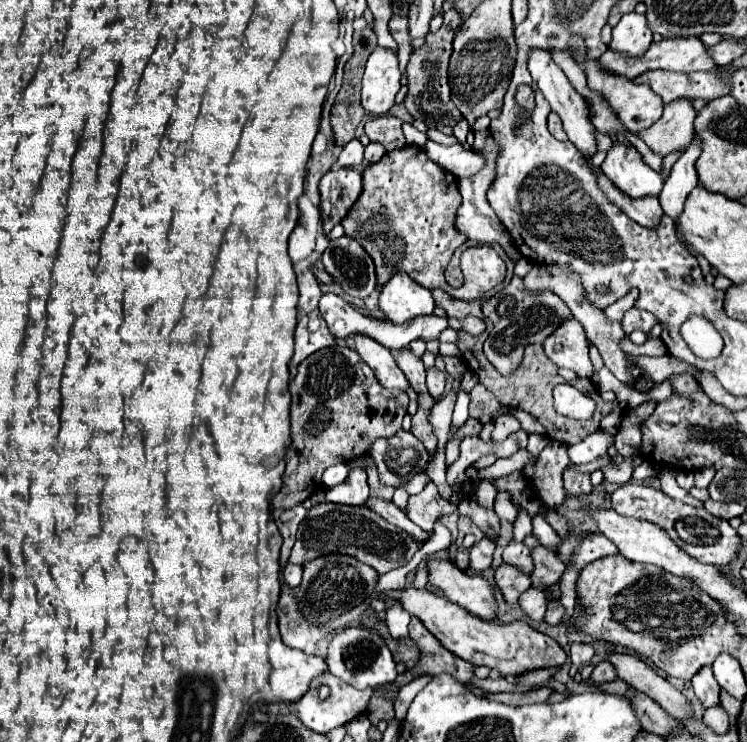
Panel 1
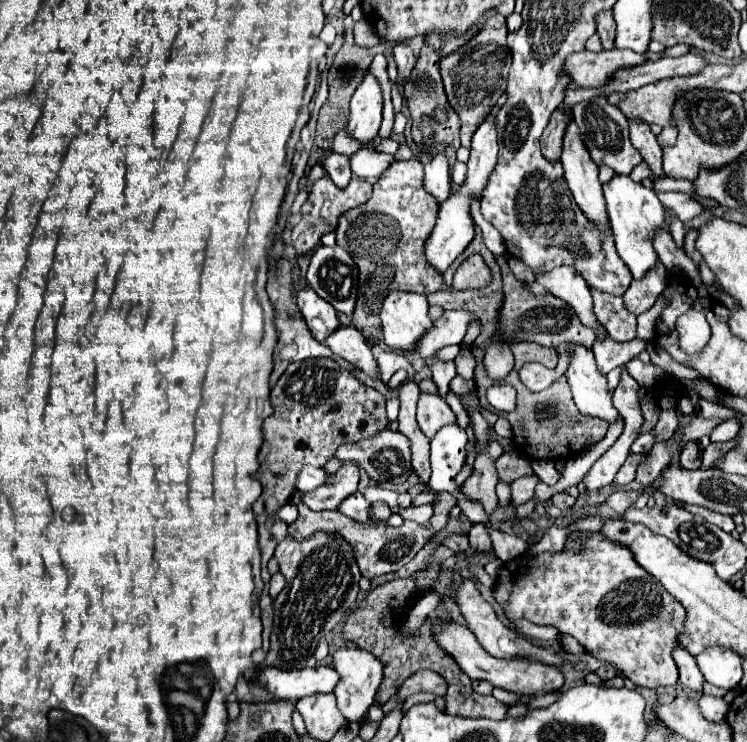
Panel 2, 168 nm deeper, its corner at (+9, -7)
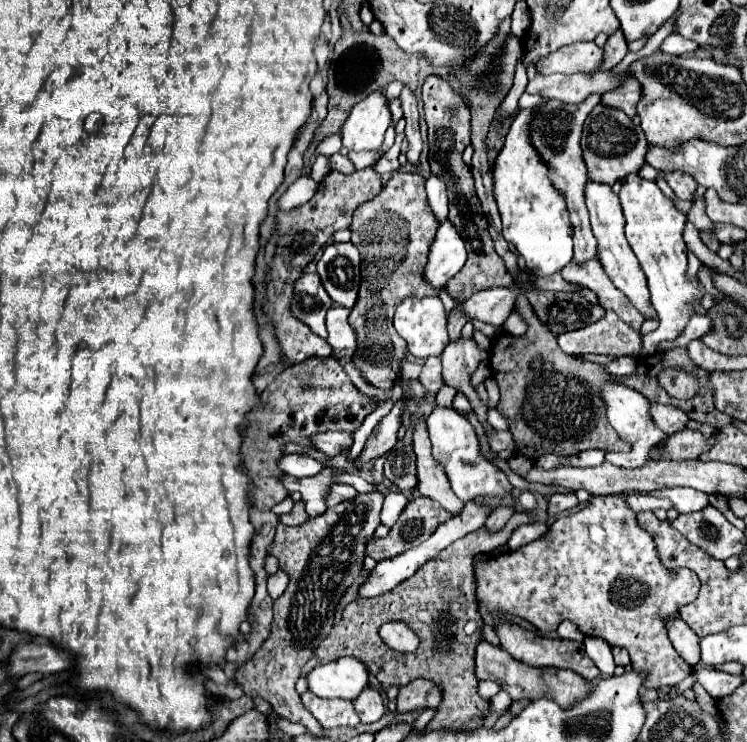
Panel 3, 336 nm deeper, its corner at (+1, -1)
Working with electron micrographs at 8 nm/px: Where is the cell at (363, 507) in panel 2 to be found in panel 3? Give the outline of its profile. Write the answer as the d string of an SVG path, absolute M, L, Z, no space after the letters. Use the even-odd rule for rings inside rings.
M332 486L330 490L328 490L328 494L326 494L326 506L328 508L332 508L332 506L336 506L336 504L340 504L340 502L346 502L348 498L354 498L358 492L352 488L352 486Z

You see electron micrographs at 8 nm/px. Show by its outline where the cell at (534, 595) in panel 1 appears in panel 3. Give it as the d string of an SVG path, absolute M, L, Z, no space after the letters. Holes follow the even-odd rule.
M564 620L564 622L558 626L558 636L560 636L560 638L568 638L568 640L578 640L578 642L584 640L584 634L582 634L572 622L568 622L568 620Z

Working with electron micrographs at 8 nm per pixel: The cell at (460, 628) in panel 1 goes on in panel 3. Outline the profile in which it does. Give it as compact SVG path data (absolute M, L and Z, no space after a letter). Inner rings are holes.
M482 640L482 644L476 648L476 678L496 682L504 692L510 694L512 700L520 700L520 698L532 700L532 698L548 696L548 698L556 700L562 708L570 708L574 702L584 700L590 694L590 684L580 674L576 674L572 670L560 670L560 668L528 666L528 664L512 658L502 648L488 644L486 640Z

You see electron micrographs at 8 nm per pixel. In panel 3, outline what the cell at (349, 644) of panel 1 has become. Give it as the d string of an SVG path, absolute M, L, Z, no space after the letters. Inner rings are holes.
M368 686L368 690L364 690L364 694L360 694L360 698L354 700L354 708L356 708L356 712L364 724L378 722L386 712L378 690L374 690L370 686Z

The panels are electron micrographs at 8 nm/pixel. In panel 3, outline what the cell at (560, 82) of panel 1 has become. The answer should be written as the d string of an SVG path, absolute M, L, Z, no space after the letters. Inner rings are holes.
M588 182L586 184L586 206L590 212L590 222L592 222L592 230L594 236L598 240L598 258L600 264L604 266L604 272L608 274L608 278L612 280L612 284L626 294L626 298L638 308L638 312L646 318L646 320L656 320L658 314L650 302L650 292L646 286L646 276L638 264L638 258L634 256L630 244L626 242L624 236L624 214L620 210L620 202L618 196L612 192L610 186L598 186Z

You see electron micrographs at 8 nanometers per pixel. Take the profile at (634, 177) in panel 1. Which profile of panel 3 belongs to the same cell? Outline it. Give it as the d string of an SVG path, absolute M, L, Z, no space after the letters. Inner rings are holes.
M638 174L626 178L620 190L620 206L626 218L626 240L634 250L640 266L648 278L648 288L652 294L652 304L656 306L660 326L658 330L646 334L642 338L642 356L654 354L656 344L662 340L674 342L686 328L688 320L698 314L696 302L702 302L704 290L696 278L688 278L688 258L686 258L686 244L682 238L682 230L686 224L686 216L676 210L670 198L662 194L656 182L644 180Z

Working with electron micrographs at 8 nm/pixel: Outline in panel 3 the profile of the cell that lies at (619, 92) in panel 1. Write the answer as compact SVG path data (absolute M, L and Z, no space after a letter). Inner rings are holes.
M676 170L676 172L672 172L672 174L664 174L664 178L666 178L666 182L670 184L670 188L674 190L676 198L680 198L680 200L690 200L690 202L694 200L698 182L696 182L692 176Z

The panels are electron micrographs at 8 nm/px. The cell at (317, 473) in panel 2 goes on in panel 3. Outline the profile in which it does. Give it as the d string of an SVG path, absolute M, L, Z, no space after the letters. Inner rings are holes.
M290 454L284 458L278 458L278 468L284 474L292 474L294 478L306 478L306 476L316 476L322 470L322 464L314 460L312 456L300 456L300 454Z

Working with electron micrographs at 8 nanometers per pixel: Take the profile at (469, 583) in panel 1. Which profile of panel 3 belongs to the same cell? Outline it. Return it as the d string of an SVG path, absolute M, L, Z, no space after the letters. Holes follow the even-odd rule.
M500 624L496 628L496 634L502 642L502 648L512 654L514 658L518 658L520 662L528 664L528 666L552 666L552 668L568 668L568 670L574 670L576 674L584 676L586 680L596 680L600 676L600 670L596 668L596 664L588 658L588 654L584 652L582 656L582 642L574 642L574 640L552 640L552 638L544 638L544 636L538 636L534 632L528 632L528 630L522 630L520 626L514 626L514 624Z

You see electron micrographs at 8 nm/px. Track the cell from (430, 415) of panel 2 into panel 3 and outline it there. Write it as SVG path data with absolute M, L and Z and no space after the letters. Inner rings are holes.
M438 406L428 416L426 424L428 424L430 442L432 442L432 456L444 468L456 496L460 496L460 498L464 498L464 502L468 502L478 496L506 496L508 492L512 492L512 486L510 486L506 474L502 470L498 470L494 464L490 464L480 454L476 432L462 414L458 414L456 410Z

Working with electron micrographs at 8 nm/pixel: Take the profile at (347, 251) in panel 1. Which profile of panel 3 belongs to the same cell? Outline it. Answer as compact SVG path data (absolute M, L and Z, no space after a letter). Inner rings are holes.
M330 244L318 260L318 276L330 298L352 308L360 288L360 256L354 244Z

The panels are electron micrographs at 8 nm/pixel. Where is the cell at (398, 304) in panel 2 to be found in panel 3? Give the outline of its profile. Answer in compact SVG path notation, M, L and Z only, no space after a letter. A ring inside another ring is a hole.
M438 296L432 298L406 298L394 314L394 328L396 332L408 342L408 352L416 358L428 358L428 356L440 356L444 348L448 346L450 338L446 332L446 310Z

